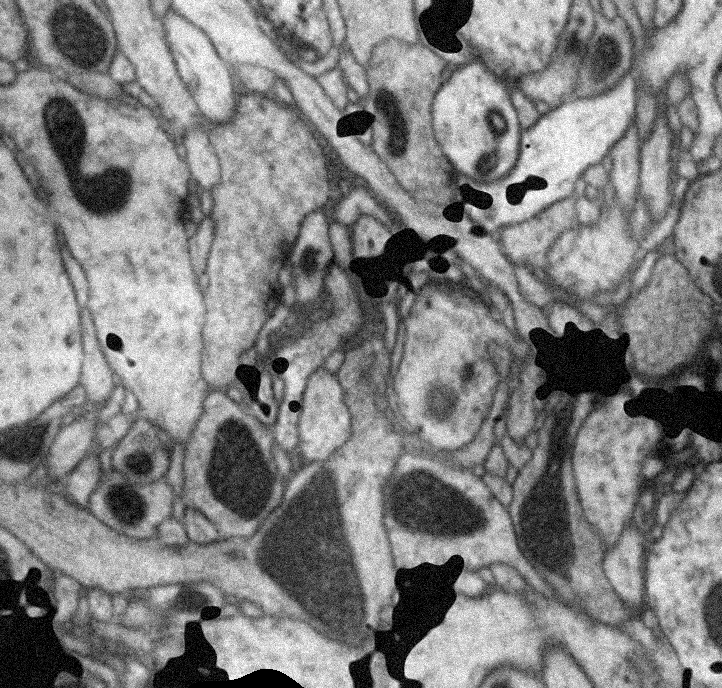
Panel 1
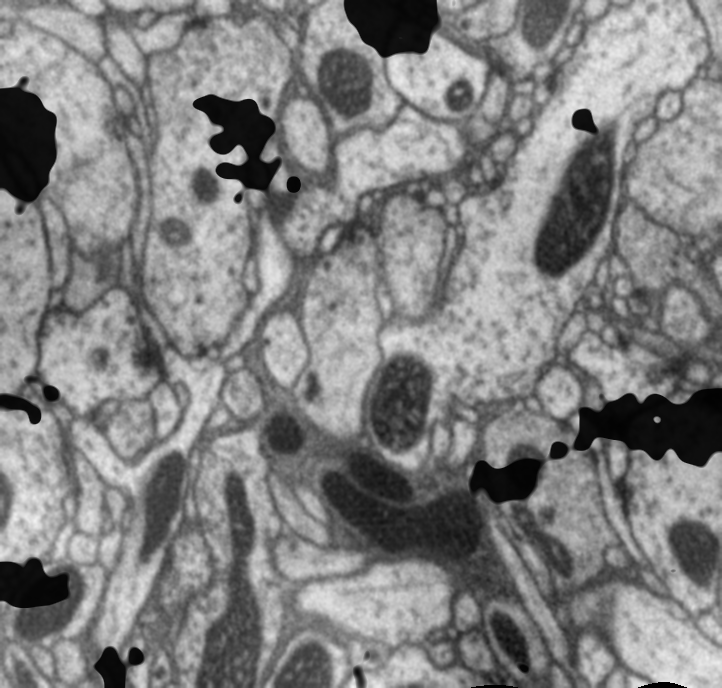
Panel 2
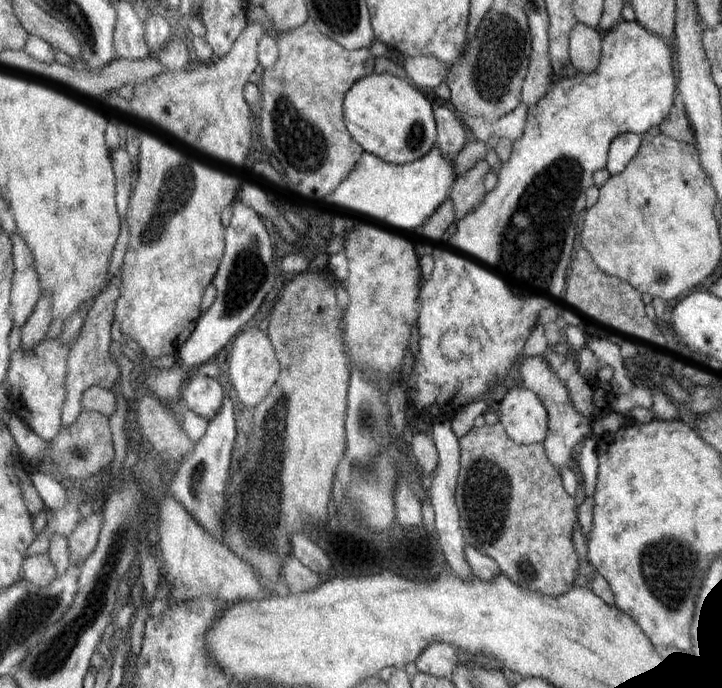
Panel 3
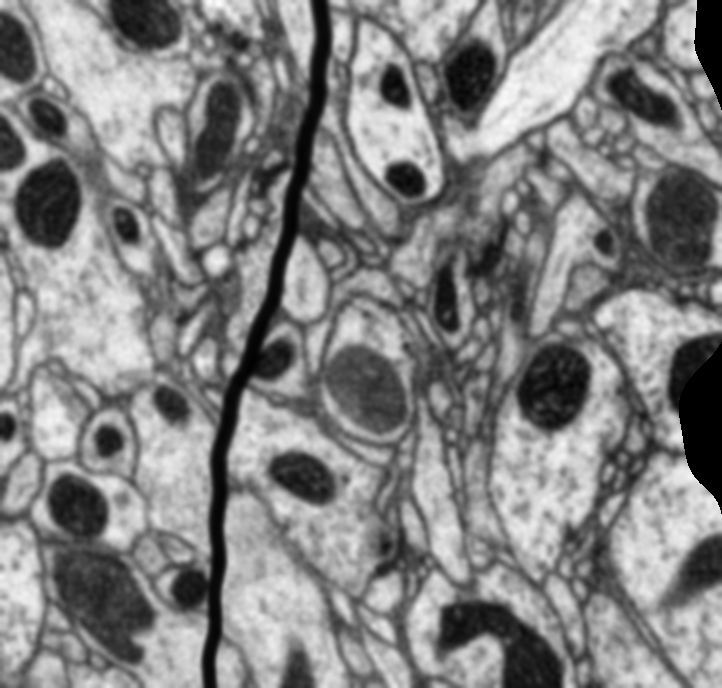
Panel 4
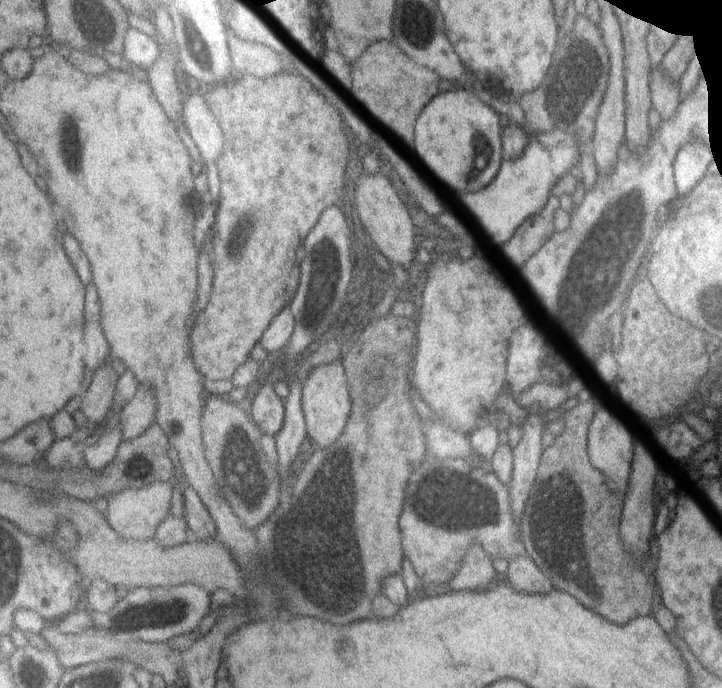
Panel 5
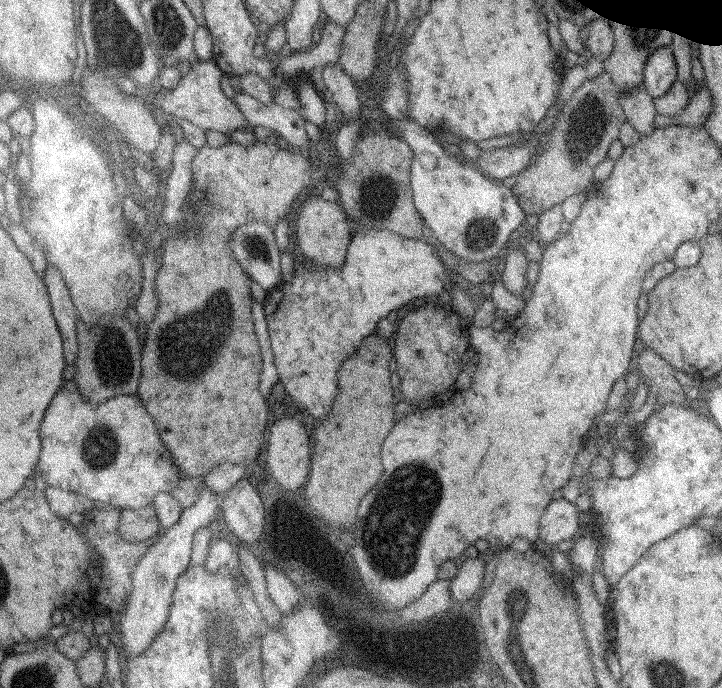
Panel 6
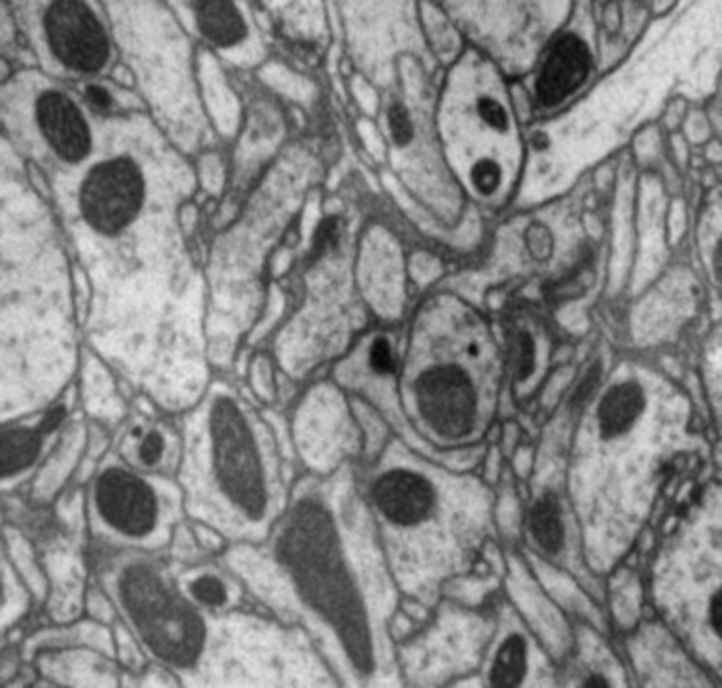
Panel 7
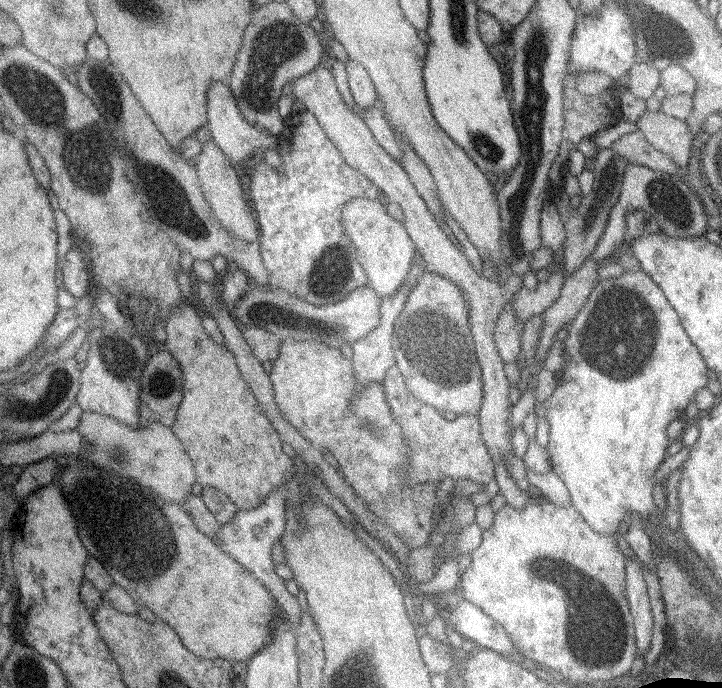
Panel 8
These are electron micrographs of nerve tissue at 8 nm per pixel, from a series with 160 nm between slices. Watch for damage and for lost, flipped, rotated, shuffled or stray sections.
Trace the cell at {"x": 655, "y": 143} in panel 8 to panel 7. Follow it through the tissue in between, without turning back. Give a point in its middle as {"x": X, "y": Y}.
{"x": 647, "y": 145}

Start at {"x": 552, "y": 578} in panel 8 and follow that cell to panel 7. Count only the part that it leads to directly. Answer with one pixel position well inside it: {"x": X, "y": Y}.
{"x": 524, "y": 681}

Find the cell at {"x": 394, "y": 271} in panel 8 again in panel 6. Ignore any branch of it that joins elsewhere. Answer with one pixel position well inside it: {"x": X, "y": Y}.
{"x": 324, "y": 232}

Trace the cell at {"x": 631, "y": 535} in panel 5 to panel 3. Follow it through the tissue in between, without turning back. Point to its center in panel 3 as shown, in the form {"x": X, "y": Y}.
{"x": 567, "y": 428}

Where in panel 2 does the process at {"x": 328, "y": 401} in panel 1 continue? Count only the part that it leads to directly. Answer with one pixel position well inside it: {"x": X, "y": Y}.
{"x": 286, "y": 354}

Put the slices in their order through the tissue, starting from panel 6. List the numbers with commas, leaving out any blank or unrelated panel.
6, 2, 3, 5, 1, 7, 4, 8

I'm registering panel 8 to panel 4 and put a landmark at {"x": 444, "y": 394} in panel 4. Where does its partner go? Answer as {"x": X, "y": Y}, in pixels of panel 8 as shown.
{"x": 511, "y": 349}

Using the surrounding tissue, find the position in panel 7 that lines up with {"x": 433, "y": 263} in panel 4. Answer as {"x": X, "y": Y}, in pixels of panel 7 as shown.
{"x": 515, "y": 275}

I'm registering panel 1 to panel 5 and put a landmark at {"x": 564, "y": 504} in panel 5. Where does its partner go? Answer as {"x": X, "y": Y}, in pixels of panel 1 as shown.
{"x": 551, "y": 517}

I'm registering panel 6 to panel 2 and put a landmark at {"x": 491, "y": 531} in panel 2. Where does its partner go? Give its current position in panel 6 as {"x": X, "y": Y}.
{"x": 479, "y": 659}

